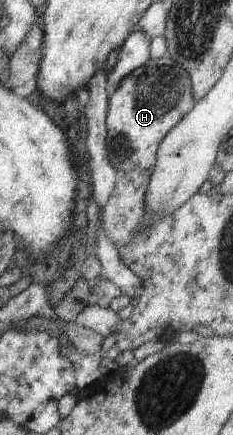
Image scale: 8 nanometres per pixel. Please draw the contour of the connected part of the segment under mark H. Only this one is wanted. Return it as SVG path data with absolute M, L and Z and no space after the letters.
M165 54L135 69L110 95L108 108L107 156L115 170L147 170L158 163L159 146L165 136L183 122L195 108L194 85L190 72Z

